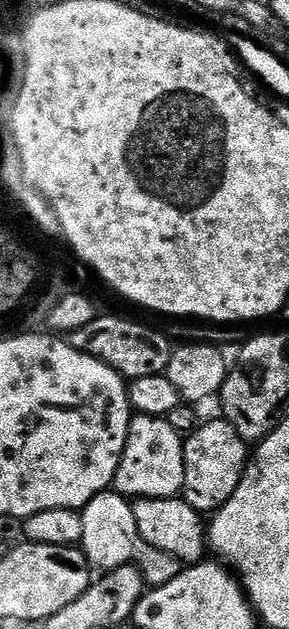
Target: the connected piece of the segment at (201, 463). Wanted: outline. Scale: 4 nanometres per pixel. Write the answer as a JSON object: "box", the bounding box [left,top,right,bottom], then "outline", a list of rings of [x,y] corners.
{"box":[183,417,251,513],"outline":[[[216,417],[210,423],[202,422],[197,430],[188,432],[185,439],[185,489],[183,498],[202,513],[215,513],[227,501],[231,493],[239,489],[239,481],[245,472],[245,465],[251,458],[250,448],[243,437],[223,417]]]}

